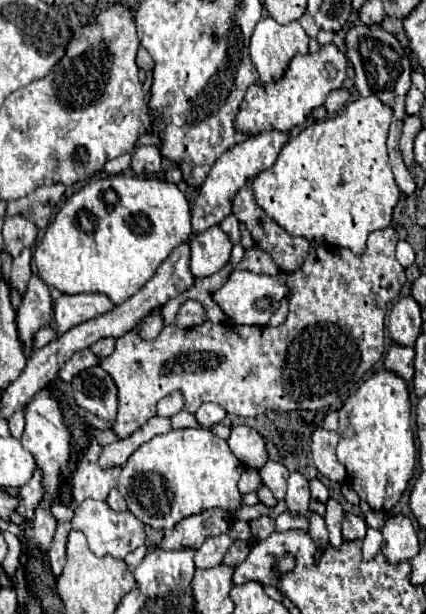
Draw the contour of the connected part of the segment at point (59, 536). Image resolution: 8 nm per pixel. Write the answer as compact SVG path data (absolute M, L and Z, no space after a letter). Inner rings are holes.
M58 522L52 546L48 550L48 560L50 560L50 568L54 572L54 576L58 576L62 572L64 560L66 560L66 536L68 536L68 522Z

